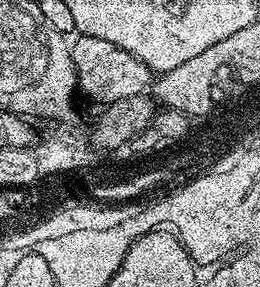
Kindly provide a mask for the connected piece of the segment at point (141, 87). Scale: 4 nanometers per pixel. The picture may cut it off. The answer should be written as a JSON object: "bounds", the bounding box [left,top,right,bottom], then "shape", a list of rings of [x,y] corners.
{"bounds":[70,35,154,107],"shape":[[[80,35],[75,40],[71,42],[70,48],[76,68],[76,84],[83,96],[85,93],[90,100],[97,101],[100,107],[107,107],[118,99],[130,99],[130,95],[142,95],[151,90],[154,80],[152,69],[142,63],[142,59],[130,55],[130,51],[114,47],[114,43],[97,37]]]}

